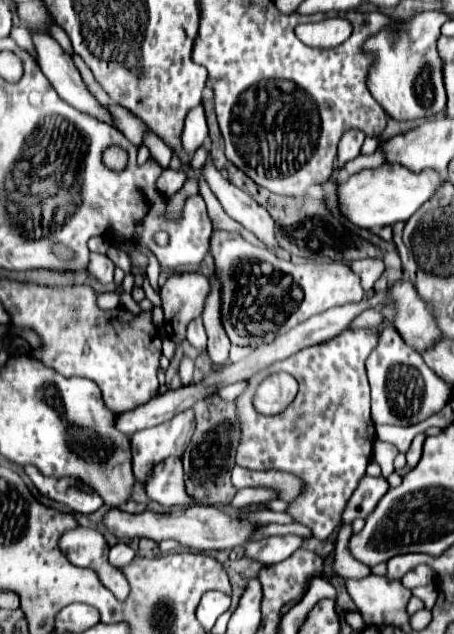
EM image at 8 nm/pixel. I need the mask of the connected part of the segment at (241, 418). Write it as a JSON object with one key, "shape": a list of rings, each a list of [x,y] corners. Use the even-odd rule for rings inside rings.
{"shape":[[[391,303],[381,313],[383,313],[383,323],[377,327],[347,329],[327,343],[307,347],[307,349],[291,355],[289,359],[279,361],[279,363],[251,375],[247,379],[247,389],[235,399],[237,425],[241,431],[237,453],[235,453],[237,465],[247,467],[251,471],[277,469],[277,471],[285,471],[285,473],[299,477],[303,481],[303,491],[293,501],[289,501],[287,515],[291,515],[295,523],[309,527],[313,536],[320,541],[327,540],[339,527],[341,513],[343,513],[349,497],[357,489],[361,477],[365,477],[365,469],[373,455],[373,443],[377,437],[375,437],[375,425],[371,421],[371,411],[369,411],[369,383],[367,383],[367,375],[365,375],[365,361],[369,357],[369,351],[373,351],[377,347],[381,331],[395,325],[397,309]],[[277,371],[285,371],[285,373],[293,375],[299,383],[299,393],[297,393],[295,401],[285,411],[267,417],[253,409],[251,399],[253,399],[257,385],[267,377],[267,373],[277,373]]]}

